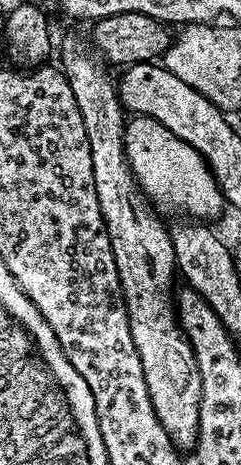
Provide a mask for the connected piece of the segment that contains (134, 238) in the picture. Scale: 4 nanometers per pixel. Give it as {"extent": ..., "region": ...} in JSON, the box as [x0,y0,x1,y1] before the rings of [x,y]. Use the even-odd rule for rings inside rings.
{"extent":[61,41,203,449],"region":[[[84,41],[64,43],[61,68],[69,79],[69,87],[73,87],[77,107],[81,107],[81,119],[85,119],[85,135],[89,135],[89,151],[93,155],[93,181],[117,265],[130,334],[138,348],[146,387],[158,421],[165,427],[176,448],[191,449],[199,437],[203,388],[195,352],[178,324],[173,302],[173,281],[175,277],[177,279],[178,265],[170,228],[158,217],[160,214],[156,206],[139,186],[131,164],[127,162],[125,133],[128,118],[123,104],[119,102],[116,82],[113,77],[111,81],[107,74],[108,66]]]}

